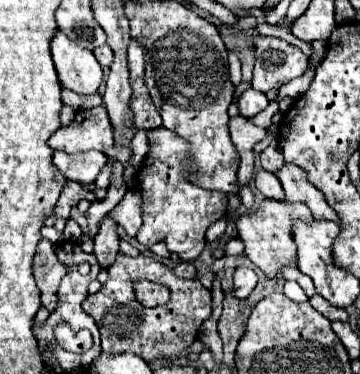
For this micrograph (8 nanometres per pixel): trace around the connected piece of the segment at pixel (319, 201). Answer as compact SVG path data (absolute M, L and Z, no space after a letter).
M284 163L276 171L276 177L280 179L280 183L286 191L286 201L306 203L316 219L330 219L330 221L338 223L338 215L334 215L334 209L330 209L322 191L316 189L308 181L308 175L304 169L300 169L298 165L294 167L294 163Z

